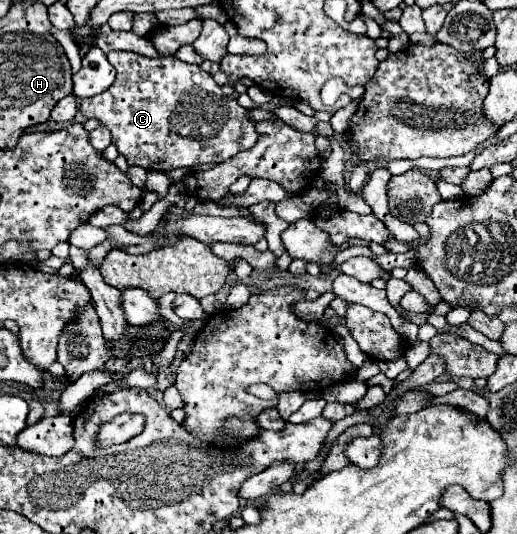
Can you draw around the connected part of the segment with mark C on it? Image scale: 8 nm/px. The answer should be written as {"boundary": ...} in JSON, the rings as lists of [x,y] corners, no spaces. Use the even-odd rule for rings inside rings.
{"boundary":[[[110,52],[108,62],[118,72],[114,84],[96,98],[84,98],[80,112],[86,118],[98,118],[112,132],[112,144],[126,156],[130,166],[144,166],[146,170],[158,172],[192,168],[206,162],[224,162],[256,144],[256,122],[248,118],[248,110],[244,110],[236,98],[226,96],[214,78],[198,64],[186,64],[176,56],[146,58],[134,52]]]}

